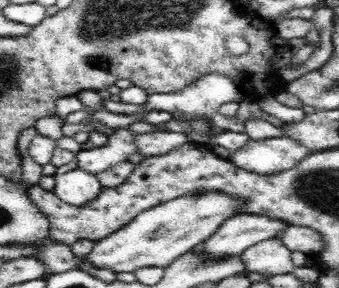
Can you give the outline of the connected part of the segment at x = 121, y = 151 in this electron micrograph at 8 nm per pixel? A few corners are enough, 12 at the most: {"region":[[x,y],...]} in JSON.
{"region":[[122,127],[107,146],[79,152],[77,168],[97,177],[138,153],[138,134]]}

